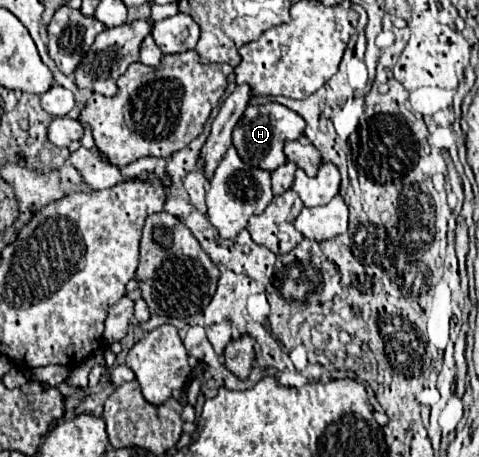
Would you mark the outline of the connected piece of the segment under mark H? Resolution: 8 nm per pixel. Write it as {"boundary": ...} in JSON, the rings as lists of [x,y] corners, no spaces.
{"boundary":[[[269,102],[263,106],[249,106],[241,122],[233,130],[233,146],[237,148],[239,156],[247,160],[247,164],[255,164],[257,168],[273,172],[279,164],[287,160],[283,154],[283,142],[297,140],[303,134],[303,128],[305,128],[303,118],[281,104]]]}

